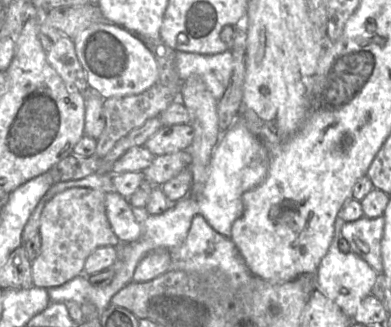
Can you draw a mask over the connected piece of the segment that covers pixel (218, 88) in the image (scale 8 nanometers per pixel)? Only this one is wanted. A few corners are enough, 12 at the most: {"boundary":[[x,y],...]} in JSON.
{"boundary":[[230,50],[176,51],[182,82],[196,75],[217,101],[233,74]]}

